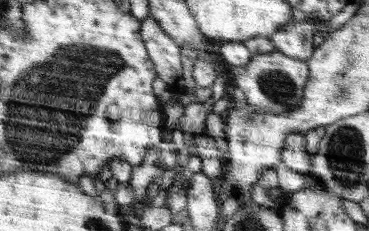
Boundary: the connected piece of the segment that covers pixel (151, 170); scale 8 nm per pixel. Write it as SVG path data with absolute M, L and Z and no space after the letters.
M162 138L144 154L139 166L132 166L131 178L128 181L134 194L134 202L148 202L147 186L171 170L177 163L177 147L172 139Z

